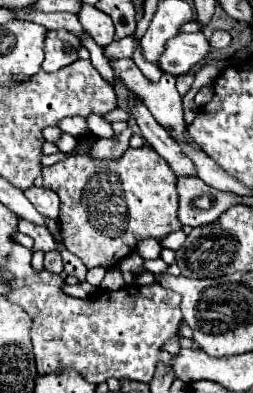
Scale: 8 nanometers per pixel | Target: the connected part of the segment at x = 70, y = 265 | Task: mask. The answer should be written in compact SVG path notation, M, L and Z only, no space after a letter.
M55 240L55 242L59 247L59 252L63 259L64 271L68 275L77 277L79 282L85 282L88 271L86 266L84 266L83 262L78 257L69 252L63 243L57 240Z

